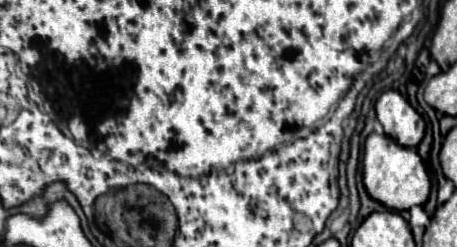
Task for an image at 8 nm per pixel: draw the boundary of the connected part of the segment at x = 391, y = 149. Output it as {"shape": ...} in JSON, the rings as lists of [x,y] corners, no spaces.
{"shape":[[[371,133],[365,141],[365,155],[363,155],[363,183],[367,193],[395,211],[411,209],[413,205],[423,205],[431,191],[431,181],[427,167],[417,153],[417,149],[403,147],[395,139],[385,133]]]}

